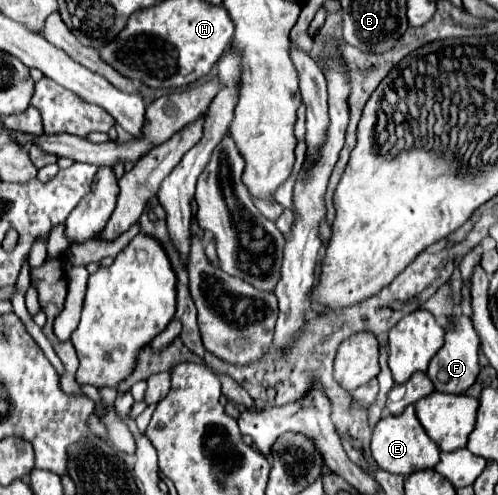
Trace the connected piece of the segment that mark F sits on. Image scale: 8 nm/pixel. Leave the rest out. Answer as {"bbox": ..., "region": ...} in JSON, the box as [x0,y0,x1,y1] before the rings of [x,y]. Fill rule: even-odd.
{"bbox":[427,316,479,394],"region":[[[453,316],[455,322],[459,322],[459,330],[447,330],[445,332],[445,344],[443,350],[431,360],[431,366],[427,370],[427,376],[431,378],[435,390],[447,392],[447,394],[463,394],[467,392],[479,374],[479,362],[477,362],[477,348],[479,348],[479,336],[473,328],[471,318],[467,316]]]}

